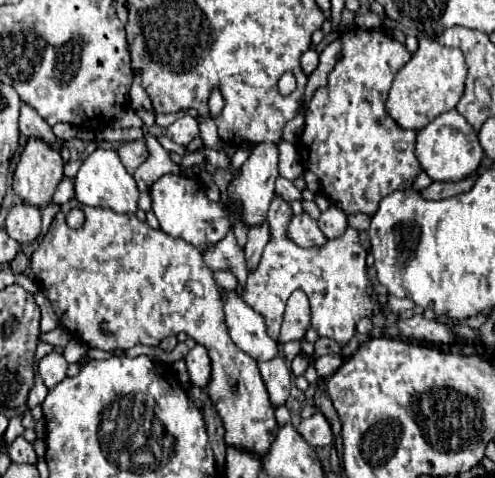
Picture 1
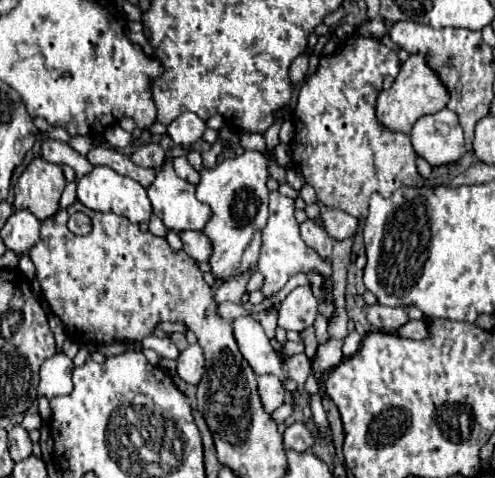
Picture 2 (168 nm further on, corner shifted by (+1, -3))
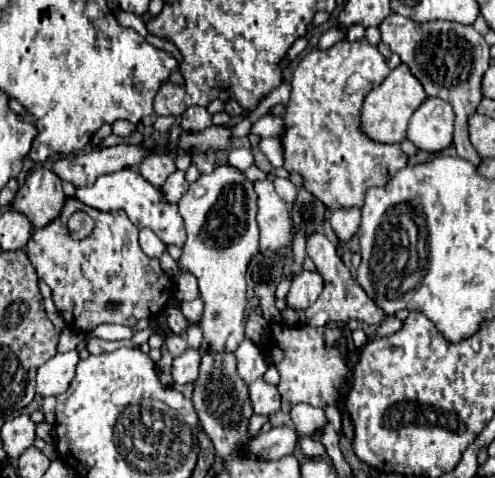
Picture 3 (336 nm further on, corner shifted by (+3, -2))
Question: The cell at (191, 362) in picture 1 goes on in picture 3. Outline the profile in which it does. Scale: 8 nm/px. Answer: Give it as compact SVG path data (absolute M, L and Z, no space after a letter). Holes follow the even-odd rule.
M189 347L185 353L175 357L173 359L173 379L175 379L175 383L179 383L179 385L193 383L199 375L199 361L201 361L201 353L193 347Z

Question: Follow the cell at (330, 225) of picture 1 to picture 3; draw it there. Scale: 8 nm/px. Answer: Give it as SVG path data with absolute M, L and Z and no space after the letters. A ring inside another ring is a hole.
M357 207L337 209L337 211L333 211L329 223L331 223L337 239L341 243L345 243L345 241L349 241L357 233L357 229L361 225L361 209L357 209Z

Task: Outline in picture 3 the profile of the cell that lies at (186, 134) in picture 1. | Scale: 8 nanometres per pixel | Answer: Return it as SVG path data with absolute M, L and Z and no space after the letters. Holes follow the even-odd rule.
M189 107L183 115L181 115L181 129L189 131L189 133L199 133L205 131L211 125L211 115L207 113L205 107Z

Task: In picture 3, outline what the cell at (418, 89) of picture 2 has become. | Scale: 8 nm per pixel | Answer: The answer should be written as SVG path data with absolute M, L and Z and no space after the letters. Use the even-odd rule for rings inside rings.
M401 63L387 75L387 79L379 87L371 89L365 97L361 109L361 129L377 143L401 143L405 139L411 115L427 97L429 95L425 93L419 79L409 71L405 63Z

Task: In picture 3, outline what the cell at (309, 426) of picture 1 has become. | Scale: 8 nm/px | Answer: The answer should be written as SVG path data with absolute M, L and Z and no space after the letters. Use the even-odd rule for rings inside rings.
M273 427L269 433L259 433L249 441L249 453L261 455L261 459L281 459L285 455L291 455L297 447L297 433L289 427Z

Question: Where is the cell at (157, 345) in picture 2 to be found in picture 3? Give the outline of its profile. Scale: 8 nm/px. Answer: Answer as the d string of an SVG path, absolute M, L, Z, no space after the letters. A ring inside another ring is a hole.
M171 335L171 337L165 339L165 347L169 349L169 353L171 353L173 357L177 357L177 355L181 355L181 353L187 349L187 341L185 341L185 337Z

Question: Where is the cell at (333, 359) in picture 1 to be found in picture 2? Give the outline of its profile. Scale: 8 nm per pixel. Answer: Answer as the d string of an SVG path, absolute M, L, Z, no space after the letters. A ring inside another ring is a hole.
M357 330L349 332L349 336L345 338L345 344L343 344L343 354L345 354L345 358L353 356L353 354L359 350L359 346L361 346L361 334L359 334Z

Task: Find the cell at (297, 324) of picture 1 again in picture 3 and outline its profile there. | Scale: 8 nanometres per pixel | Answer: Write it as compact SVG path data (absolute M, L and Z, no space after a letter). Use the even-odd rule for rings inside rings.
M303 271L293 279L289 295L287 295L285 301L291 309L305 311L317 301L321 291L323 291L323 277L319 273Z

